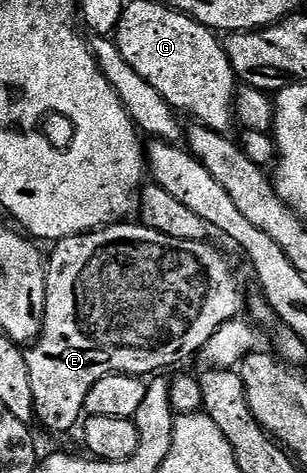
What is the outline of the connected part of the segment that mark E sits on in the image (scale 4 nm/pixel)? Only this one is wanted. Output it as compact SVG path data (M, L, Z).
M122 220L117 224L103 226L93 232L77 234L75 238L63 238L53 247L54 250L45 259L46 263L46 294L44 305L40 310L40 333L36 341L25 351L26 367L30 377L32 400L34 401L34 418L42 426L47 426L54 434L62 434L79 425L80 417L86 405L86 393L106 374L134 375L134 350L142 352L156 352L164 348L180 348L178 342L190 334L192 326L202 316L202 310L208 302L210 286L210 272L202 258L186 248L178 246L178 239L170 239L159 231L150 230L143 224L133 226L130 220Z

